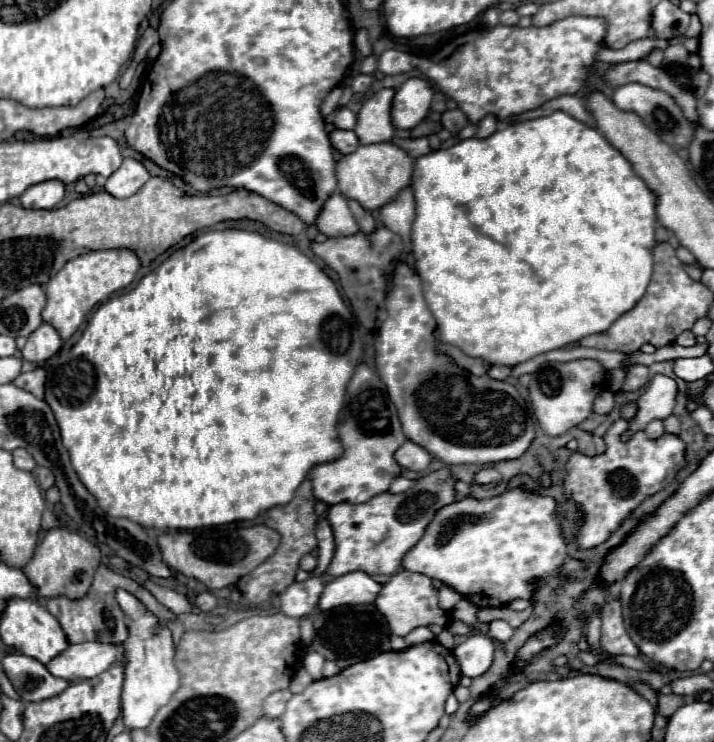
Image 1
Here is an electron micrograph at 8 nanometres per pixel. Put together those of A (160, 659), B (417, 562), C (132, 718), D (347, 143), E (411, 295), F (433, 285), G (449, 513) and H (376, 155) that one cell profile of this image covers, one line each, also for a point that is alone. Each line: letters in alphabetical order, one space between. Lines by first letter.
A C
B G
D
E
F
H

